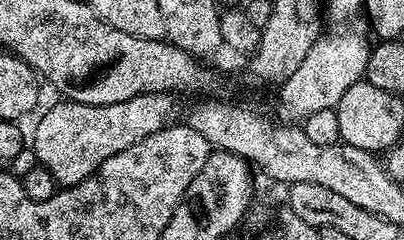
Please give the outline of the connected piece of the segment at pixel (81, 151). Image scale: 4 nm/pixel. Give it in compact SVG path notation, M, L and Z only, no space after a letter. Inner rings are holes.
M145 93L124 103L111 105L85 105L79 101L59 100L59 105L52 106L34 125L32 148L38 164L48 171L48 175L52 175L52 179L56 179L59 187L80 183L92 176L104 162L112 159L112 155L120 155L120 151L140 143L140 139L148 139L148 135L171 124L175 120L173 100L175 98L168 93Z

